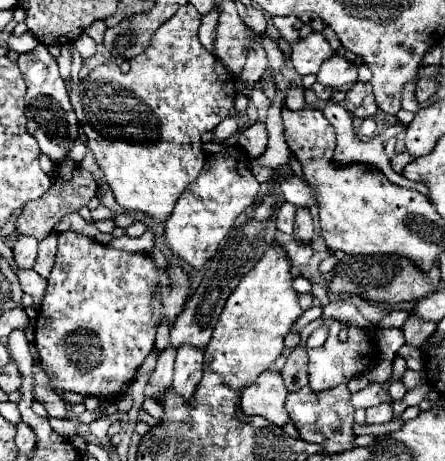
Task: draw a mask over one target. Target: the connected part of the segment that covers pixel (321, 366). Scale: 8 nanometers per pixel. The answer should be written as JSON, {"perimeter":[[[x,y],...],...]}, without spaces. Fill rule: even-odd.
{"perimeter":[[[317,318],[301,330],[301,346],[309,354],[309,388],[313,392],[323,392],[323,390],[335,388],[339,384],[347,384],[355,374],[365,372],[367,366],[369,366],[369,350],[373,346],[372,337],[356,327],[350,327],[347,342],[339,342],[339,338],[337,338],[339,330],[341,330],[341,324],[337,320],[331,320],[331,318]],[[317,326],[327,326],[329,328],[329,338],[321,348],[309,348],[307,338]]]}

